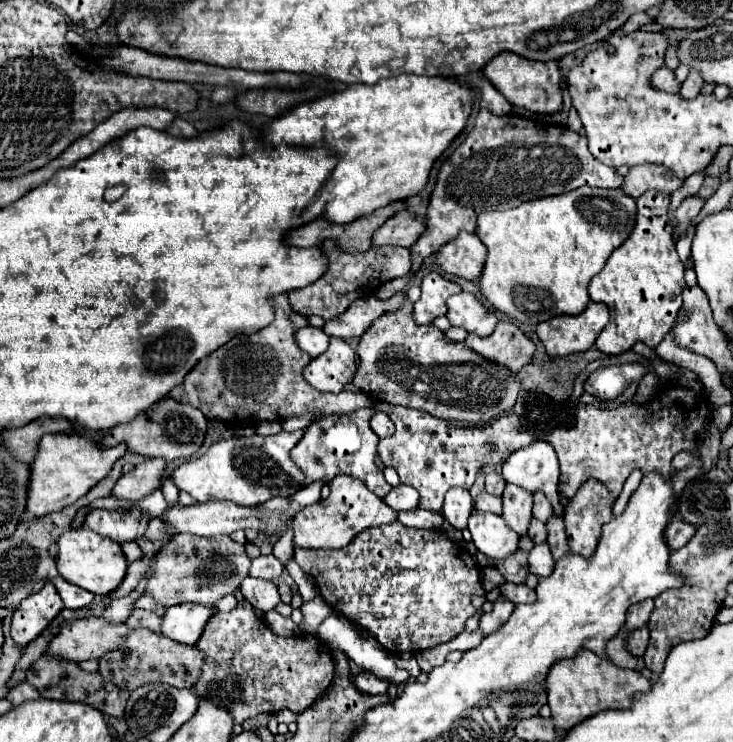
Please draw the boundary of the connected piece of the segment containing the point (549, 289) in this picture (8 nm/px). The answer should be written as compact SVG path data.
M591 187L527 201L507 211L485 211L477 221L477 235L489 251L479 279L481 293L519 323L537 325L557 315L579 315L589 305L589 281L631 235L635 219L637 203L623 189Z

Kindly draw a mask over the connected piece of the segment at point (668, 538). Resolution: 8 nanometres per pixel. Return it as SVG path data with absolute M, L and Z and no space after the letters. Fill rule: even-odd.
M675 515L671 519L671 525L667 525L663 531L663 537L669 549L681 549L693 535L695 535L695 527L687 525L679 515Z

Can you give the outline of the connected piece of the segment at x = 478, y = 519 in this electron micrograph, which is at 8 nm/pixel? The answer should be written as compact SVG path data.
M473 511L469 517L469 531L475 547L491 559L505 559L515 553L519 545L519 535L495 513Z

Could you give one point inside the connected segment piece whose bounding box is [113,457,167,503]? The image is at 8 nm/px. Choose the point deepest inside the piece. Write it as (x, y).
(145, 478)

